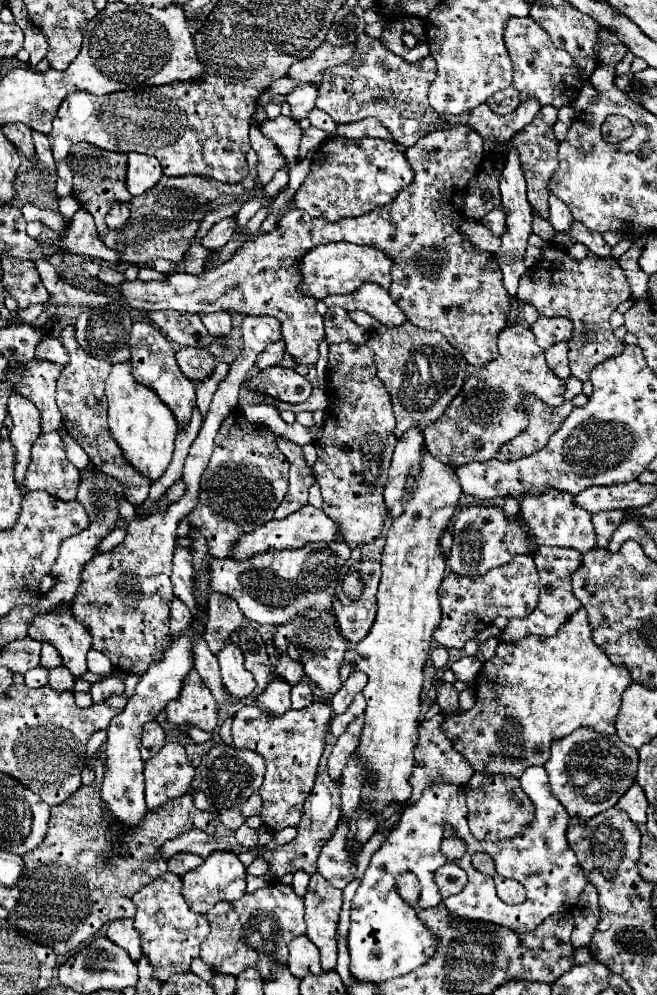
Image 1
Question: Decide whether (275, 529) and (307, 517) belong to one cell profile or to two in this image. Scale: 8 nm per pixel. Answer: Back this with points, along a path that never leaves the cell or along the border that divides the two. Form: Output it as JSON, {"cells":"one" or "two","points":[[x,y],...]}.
{"cells":"one","points":[[291,527]]}

